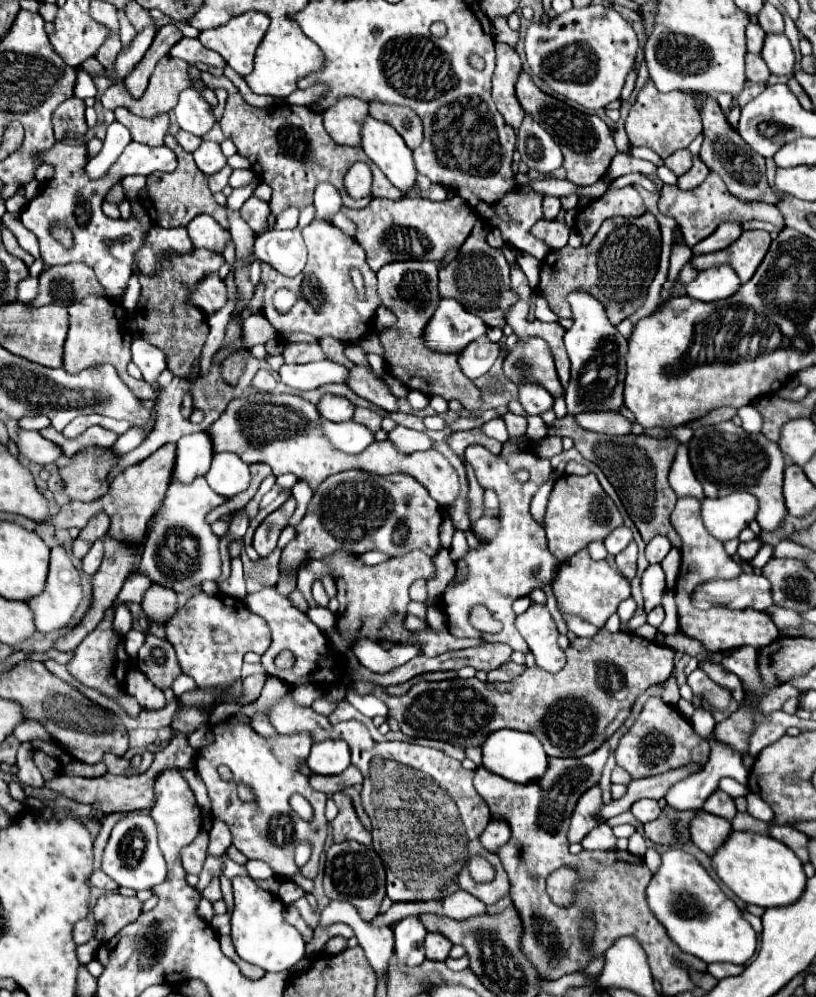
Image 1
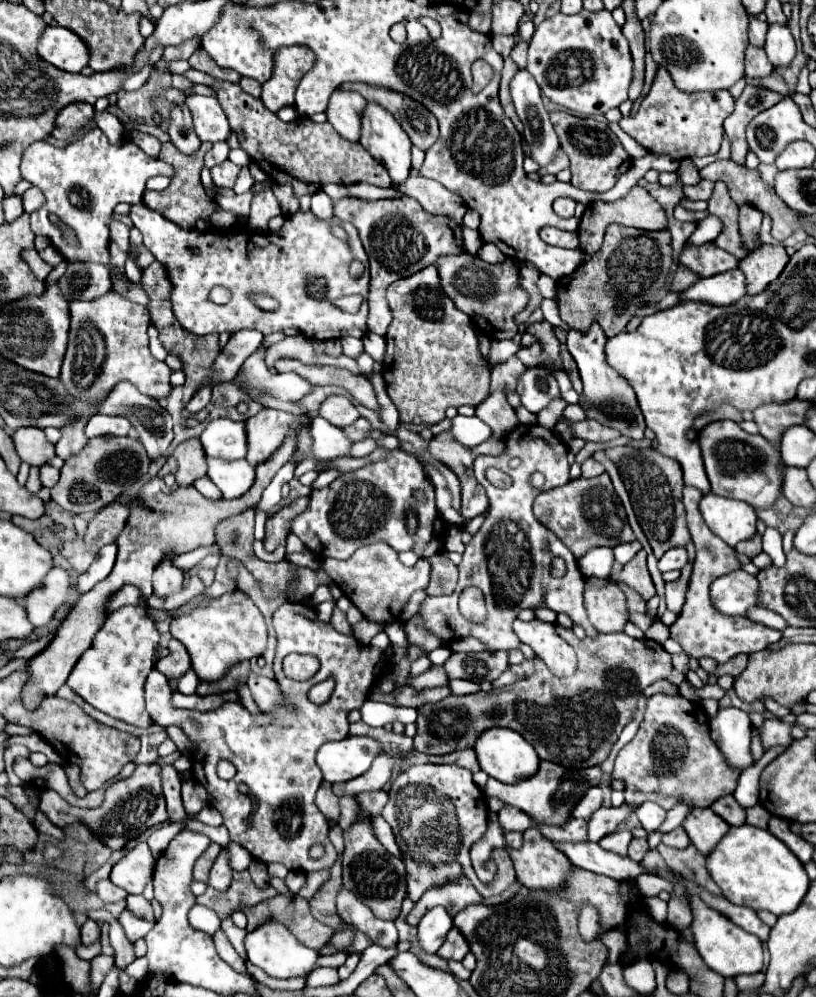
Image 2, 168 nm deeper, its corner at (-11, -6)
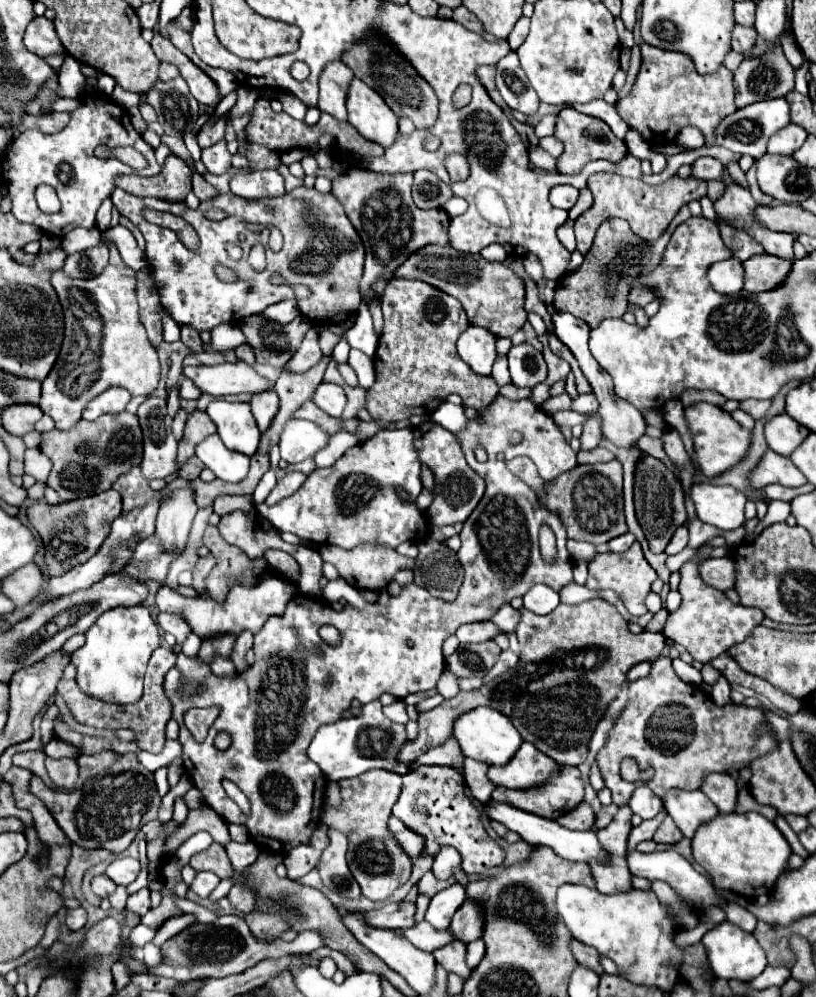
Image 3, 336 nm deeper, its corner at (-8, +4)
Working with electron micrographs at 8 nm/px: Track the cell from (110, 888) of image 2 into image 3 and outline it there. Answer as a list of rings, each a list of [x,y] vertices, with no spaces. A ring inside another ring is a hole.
[[[97,875],[97,877],[93,877],[91,887],[93,887],[93,893],[99,895],[99,897],[109,897],[109,895],[117,889],[117,885],[115,885],[107,875]]]

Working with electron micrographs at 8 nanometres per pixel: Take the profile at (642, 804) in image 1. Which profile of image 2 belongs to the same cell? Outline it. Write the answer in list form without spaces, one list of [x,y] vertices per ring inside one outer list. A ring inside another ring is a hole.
[[[646,801],[646,803],[642,803],[642,805],[636,809],[636,817],[638,817],[640,825],[642,825],[648,833],[652,833],[652,831],[656,831],[656,829],[662,825],[662,821],[666,819],[666,811],[664,811],[660,805],[654,805],[652,801]]]

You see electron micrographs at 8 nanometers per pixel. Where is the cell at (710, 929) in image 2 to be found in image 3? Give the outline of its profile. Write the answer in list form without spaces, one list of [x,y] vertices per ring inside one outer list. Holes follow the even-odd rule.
[[[721,921],[713,929],[709,929],[705,933],[705,937],[701,939],[701,943],[705,945],[709,965],[711,965],[713,973],[715,973],[715,977],[719,977],[719,979],[749,981],[749,979],[753,979],[755,975],[759,975],[767,967],[765,951],[757,943],[757,939],[753,937],[753,933],[747,933],[747,931],[735,927],[729,921]]]

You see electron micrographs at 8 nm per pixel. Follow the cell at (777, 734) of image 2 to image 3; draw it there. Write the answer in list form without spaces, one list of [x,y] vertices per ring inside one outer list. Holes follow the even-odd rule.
[[[659,657],[651,663],[649,677],[629,683],[629,705],[615,721],[607,745],[597,755],[597,763],[605,785],[613,793],[613,803],[621,807],[629,803],[633,791],[641,785],[647,785],[661,799],[671,789],[695,791],[707,775],[729,773],[731,769],[741,771],[753,759],[771,753],[777,745],[779,741],[759,707],[715,707],[709,693],[683,683],[675,675],[669,657]],[[625,757],[635,759],[641,769],[655,769],[653,779],[647,783],[623,781],[619,769]]]

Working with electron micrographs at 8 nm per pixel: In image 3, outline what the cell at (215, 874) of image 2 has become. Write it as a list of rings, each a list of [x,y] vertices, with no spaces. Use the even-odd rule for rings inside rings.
[[[203,871],[203,873],[197,873],[197,877],[193,879],[191,883],[191,889],[199,895],[199,897],[209,897],[211,891],[219,885],[219,877],[213,875],[211,871]]]

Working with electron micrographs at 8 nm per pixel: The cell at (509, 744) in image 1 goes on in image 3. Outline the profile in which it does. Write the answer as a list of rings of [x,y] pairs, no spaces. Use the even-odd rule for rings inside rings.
[[[477,707],[475,711],[461,715],[461,719],[455,721],[453,735],[457,737],[461,749],[467,757],[487,763],[487,765],[497,765],[497,767],[507,765],[513,759],[515,751],[519,751],[519,747],[523,743],[523,737],[513,727],[513,723],[503,713],[499,713],[491,707]]]

